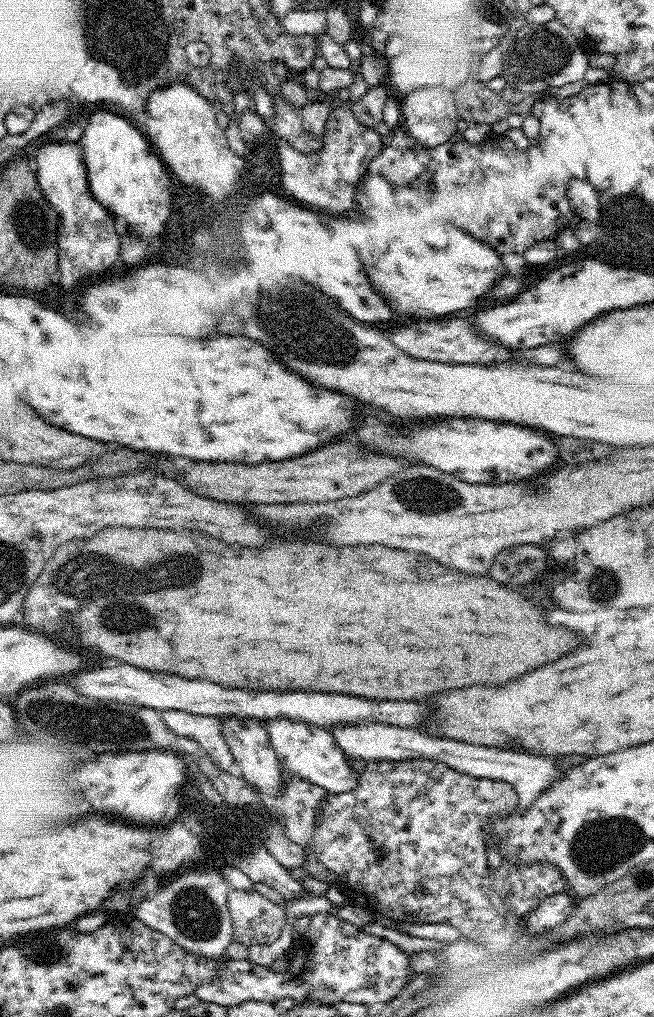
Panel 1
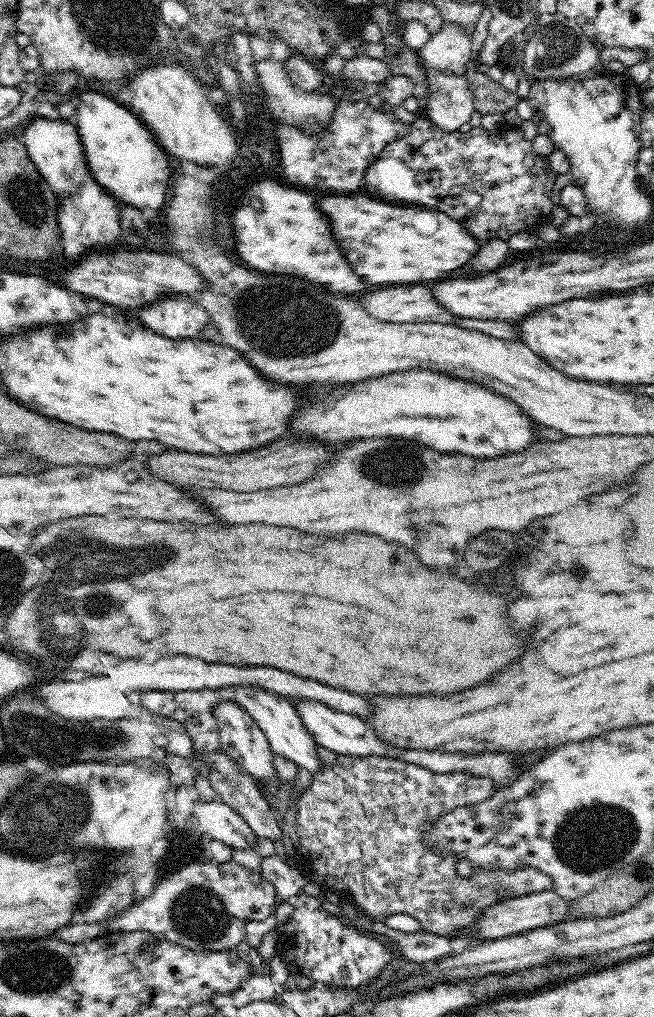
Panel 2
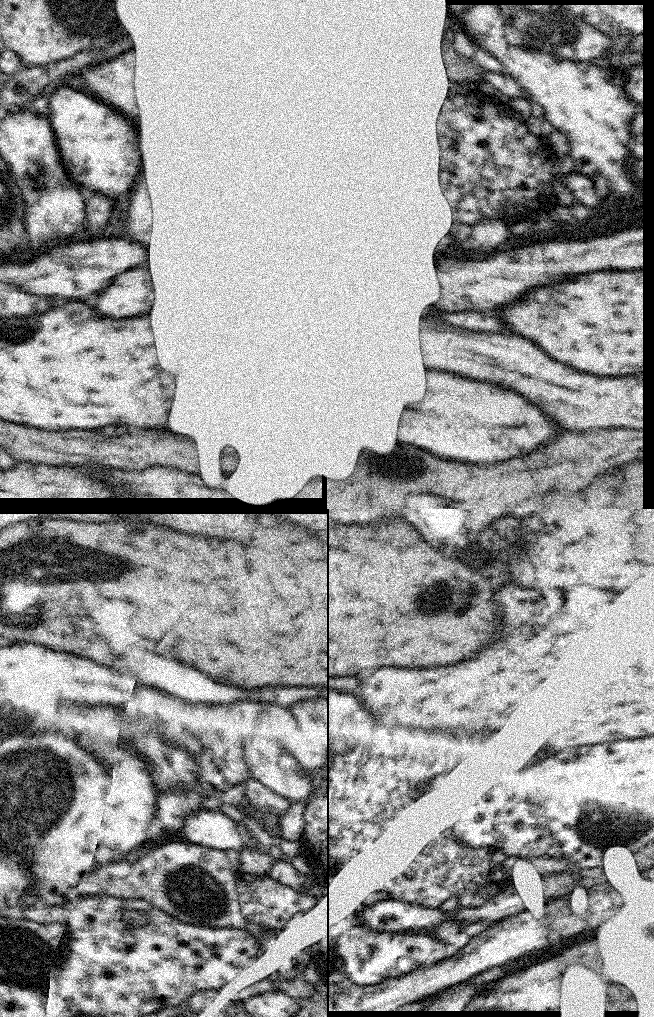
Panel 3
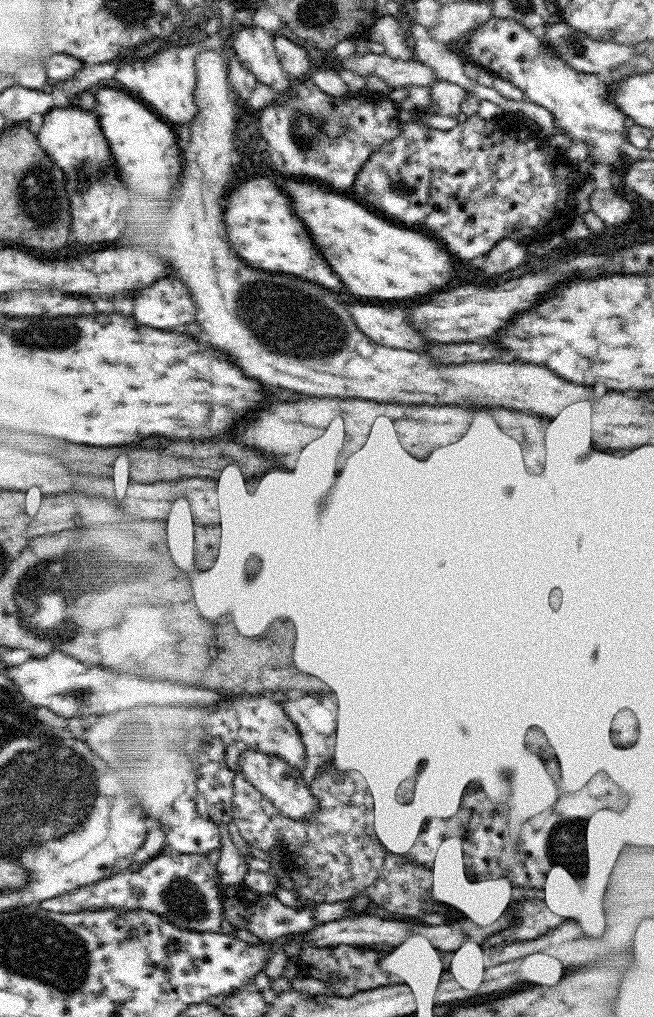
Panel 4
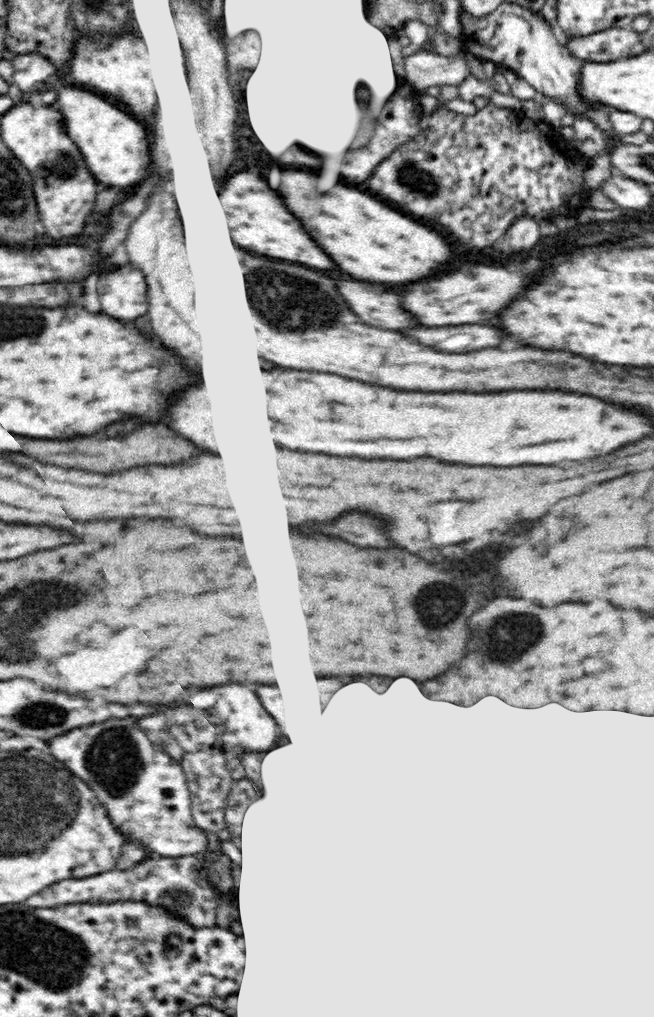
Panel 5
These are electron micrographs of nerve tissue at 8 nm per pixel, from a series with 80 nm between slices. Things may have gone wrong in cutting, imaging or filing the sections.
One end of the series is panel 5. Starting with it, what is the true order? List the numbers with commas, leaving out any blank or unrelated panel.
5, 4, 3, 2, 1

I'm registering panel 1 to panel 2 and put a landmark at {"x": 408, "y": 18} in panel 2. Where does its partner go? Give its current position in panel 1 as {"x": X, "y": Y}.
{"x": 385, "y": 24}

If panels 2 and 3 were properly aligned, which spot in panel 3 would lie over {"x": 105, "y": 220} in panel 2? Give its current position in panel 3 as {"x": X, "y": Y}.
{"x": 70, "y": 221}

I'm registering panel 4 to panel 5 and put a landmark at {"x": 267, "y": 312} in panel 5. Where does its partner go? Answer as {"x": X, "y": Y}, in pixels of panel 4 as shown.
{"x": 268, "y": 331}

